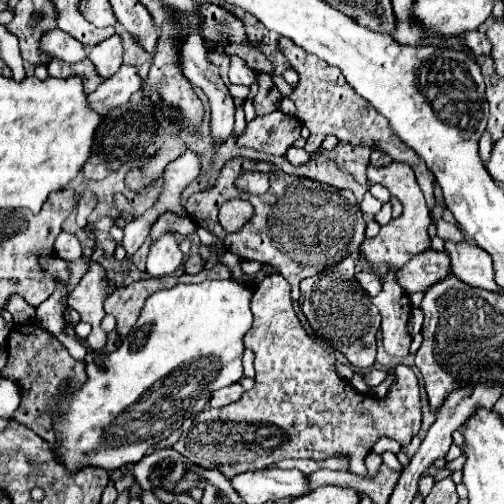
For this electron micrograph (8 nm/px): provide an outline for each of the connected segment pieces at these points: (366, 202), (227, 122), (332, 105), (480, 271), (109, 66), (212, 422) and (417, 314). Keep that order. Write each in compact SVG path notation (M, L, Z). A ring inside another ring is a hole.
M365 192L365 198L363 198L363 202L359 206L361 206L361 212L365 216L375 216L381 210L383 204L375 196L371 196L371 192Z
M189 32L189 36L185 38L183 46L181 46L181 70L183 74L189 78L189 82L193 86L199 86L205 96L209 98L209 104L211 104L211 136L213 136L213 146L219 146L221 142L225 142L231 134L233 134L233 114L235 114L235 104L233 104L233 98L227 90L227 86L223 84L221 76L219 76L219 70L217 66L213 66L209 60L207 60L207 46L205 46L205 40L197 34L197 32Z
M281 38L279 48L283 50L283 54L289 58L291 66L299 74L299 84L289 94L289 100L293 100L293 104L297 108L295 118L299 118L301 124L307 126L309 132L311 132L311 136L309 136L309 140L305 144L305 152L307 154L317 152L319 144L329 134L337 136L343 142L351 142L355 146L357 144L371 144L373 148L389 154L393 160L407 162L407 164L413 166L417 184L419 184L419 188L421 188L421 192L423 192L423 196L425 196L425 200L429 204L429 212L431 212L431 204L435 200L433 198L433 182L435 182L435 178L431 176L431 172L427 172L425 162L407 144L403 144L399 140L399 136L395 136L395 132L391 132L391 128L377 128L377 126L381 126L379 118L377 118L377 112L367 102L363 102L363 98L357 98L355 90L351 90L347 86L347 82L345 82L343 74L339 72L339 68L333 68L333 66L325 64L315 54L309 54L303 48L291 44L291 40L287 40L287 38Z
M445 240L445 252L451 258L451 272L461 278L465 284L475 288L485 288L491 292L501 292L495 282L495 272L491 264L491 256L469 242L451 242Z
M111 36L107 38L105 42L97 44L91 48L89 52L89 58L95 66L95 72L101 76L101 78L111 78L119 66L123 64L123 42L121 42L121 36Z
M281 274L265 276L251 300L253 326L243 344L255 352L255 386L235 404L207 408L197 414L193 428L173 446L203 468L217 468L233 478L247 470L263 470L285 458L325 460L341 454L365 474L365 456L375 440L389 436L409 444L421 428L421 400L415 372L399 364L397 382L385 400L359 394L335 370L331 348L321 346L303 330L291 302L291 286ZM373 412L373 414L371 414ZM385 416L385 418L383 418ZM385 422L385 424L383 424Z
M412 308L410 318L407 324L407 332L410 336L419 333L422 328L424 315L419 308Z

